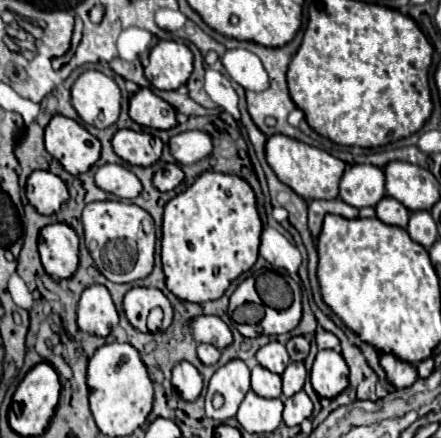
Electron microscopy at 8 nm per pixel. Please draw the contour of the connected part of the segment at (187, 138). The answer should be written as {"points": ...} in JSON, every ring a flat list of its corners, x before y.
{"points":[[190,130,172,136,168,148,178,164,196,164,212,152,212,140,206,132]]}

